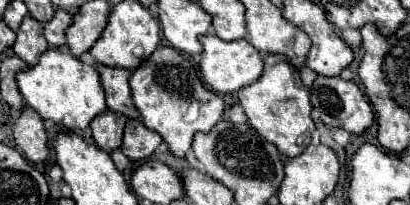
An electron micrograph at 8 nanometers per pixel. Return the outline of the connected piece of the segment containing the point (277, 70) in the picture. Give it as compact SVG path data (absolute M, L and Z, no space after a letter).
M268 54L262 78L252 86L242 88L238 92L238 100L248 116L250 126L268 142L276 144L280 154L284 154L286 158L292 158L292 156L296 158L298 154L302 154L302 150L308 148L310 134L314 130L314 122L310 118L310 112L312 112L310 94L306 88L298 86L294 68L288 64L284 56Z

